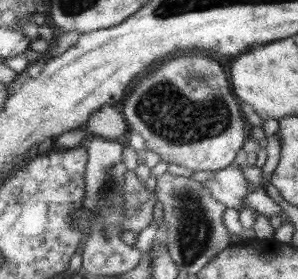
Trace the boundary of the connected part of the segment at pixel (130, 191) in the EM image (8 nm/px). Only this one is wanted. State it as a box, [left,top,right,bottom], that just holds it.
[120,171,158,233]

